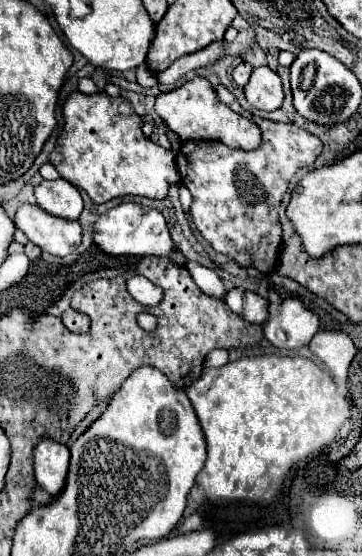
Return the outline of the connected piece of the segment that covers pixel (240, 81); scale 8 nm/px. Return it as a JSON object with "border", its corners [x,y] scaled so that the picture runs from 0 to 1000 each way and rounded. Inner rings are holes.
{"border":[[[657,113],[641,128],[641,142],[657,156],[674,156],[691,142],[691,131],[696,131],[696,117],[691,113]]]}

